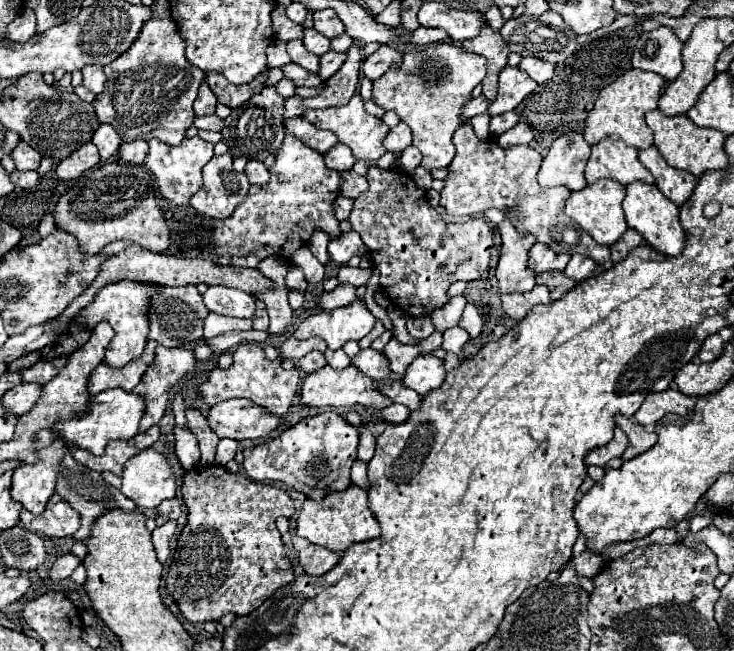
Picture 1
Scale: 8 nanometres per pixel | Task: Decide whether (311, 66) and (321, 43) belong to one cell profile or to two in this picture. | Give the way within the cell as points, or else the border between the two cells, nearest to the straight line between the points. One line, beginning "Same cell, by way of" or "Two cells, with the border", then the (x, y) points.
Two cells, with the border (302, 39), (302, 42), (304, 43), (304, 46), (308, 49), (308, 52), (311, 52), (312, 54), (315, 54), (316, 56), (320, 57)

